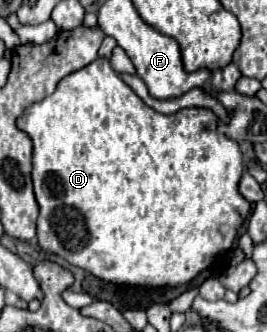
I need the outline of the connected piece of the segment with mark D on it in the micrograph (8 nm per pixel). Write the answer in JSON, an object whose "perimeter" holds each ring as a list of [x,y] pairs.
{"perimeter":[[[98,57],[90,65],[66,75],[56,91],[42,101],[28,107],[16,121],[18,129],[24,131],[34,145],[32,151],[32,183],[34,195],[40,207],[40,215],[36,221],[36,237],[38,245],[44,253],[58,255],[66,259],[70,265],[80,267],[94,277],[114,283],[114,285],[134,285],[134,287],[178,287],[190,283],[200,271],[208,269],[218,257],[222,257],[234,243],[238,227],[244,223],[246,213],[250,211],[250,203],[238,193],[238,181],[244,171],[242,153],[236,141],[228,139],[224,133],[216,131],[216,115],[210,109],[182,109],[174,115],[162,115],[148,107],[110,67],[108,59]]]}

